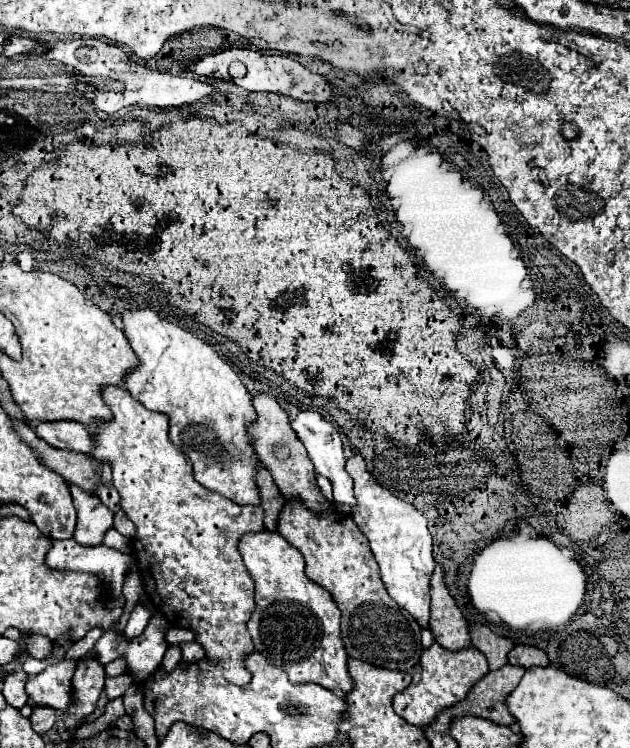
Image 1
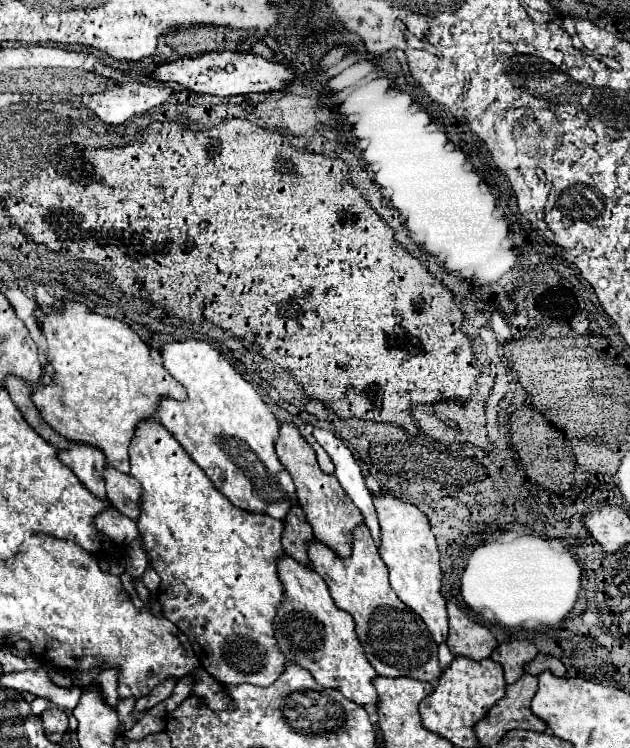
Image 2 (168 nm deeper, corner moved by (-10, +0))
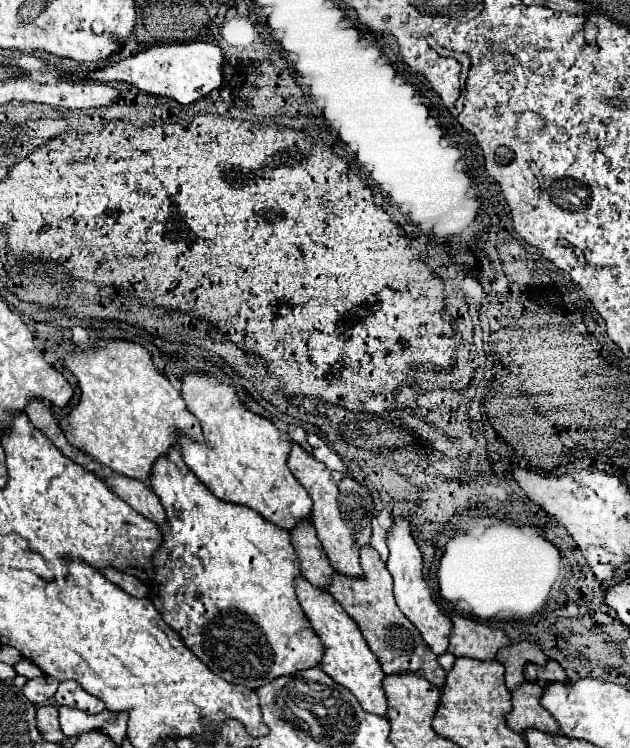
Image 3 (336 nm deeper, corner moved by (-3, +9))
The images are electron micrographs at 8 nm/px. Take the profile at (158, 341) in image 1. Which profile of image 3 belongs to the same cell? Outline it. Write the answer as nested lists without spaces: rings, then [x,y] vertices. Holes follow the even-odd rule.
[[[197,372],[185,374],[185,376],[181,376],[181,388],[183,388],[181,396],[187,402],[187,408],[197,416],[203,436],[205,436],[205,442],[207,442],[207,444],[197,444],[189,438],[181,440],[183,460],[195,472],[195,476],[219,500],[247,506],[247,508],[255,510],[267,522],[273,522],[275,526],[279,526],[287,532],[291,532],[301,522],[311,522],[311,508],[313,508],[311,496],[287,468],[287,456],[291,450],[291,442],[287,438],[281,438],[281,432],[275,428],[275,424],[253,414],[251,410],[247,410],[241,404],[241,400],[237,398],[235,388],[213,376],[205,376],[205,374],[197,374]]]

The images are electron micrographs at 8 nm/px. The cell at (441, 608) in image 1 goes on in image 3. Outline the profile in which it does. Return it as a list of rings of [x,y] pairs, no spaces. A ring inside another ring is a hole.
[[[455,616],[449,638],[449,652],[475,660],[495,660],[499,648],[509,646],[511,640],[499,628],[485,626],[473,618]]]

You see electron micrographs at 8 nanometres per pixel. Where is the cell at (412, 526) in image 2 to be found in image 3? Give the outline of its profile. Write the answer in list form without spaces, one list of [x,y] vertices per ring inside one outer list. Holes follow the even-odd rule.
[[[395,518],[395,524],[387,536],[387,544],[389,544],[389,552],[391,552],[389,560],[387,560],[387,570],[393,576],[397,606],[421,632],[421,638],[431,648],[431,652],[435,656],[445,654],[447,646],[449,646],[451,620],[437,608],[437,604],[431,598],[431,590],[429,590],[427,582],[423,580],[423,556],[421,556],[415,540],[411,536],[411,528],[409,528],[409,522],[405,518]]]

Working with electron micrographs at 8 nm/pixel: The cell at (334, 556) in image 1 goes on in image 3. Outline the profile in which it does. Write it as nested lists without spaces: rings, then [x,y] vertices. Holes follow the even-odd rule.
[[[371,546],[361,548],[361,568],[365,578],[345,578],[333,574],[329,584],[329,594],[345,608],[345,612],[359,624],[363,638],[367,640],[371,652],[379,658],[385,674],[415,674],[429,680],[433,686],[445,686],[445,670],[439,666],[437,656],[419,638],[419,630],[401,614],[393,598],[393,582],[387,566],[381,562],[377,550]]]

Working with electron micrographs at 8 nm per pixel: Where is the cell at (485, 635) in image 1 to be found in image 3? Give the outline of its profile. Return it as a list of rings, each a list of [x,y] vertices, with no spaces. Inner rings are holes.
[[[519,642],[511,644],[507,648],[501,648],[497,652],[497,662],[505,666],[505,682],[509,692],[513,692],[519,684],[525,682],[523,678],[523,668],[527,662],[531,664],[547,664],[547,656],[539,650],[539,646],[529,644],[529,642]]]

